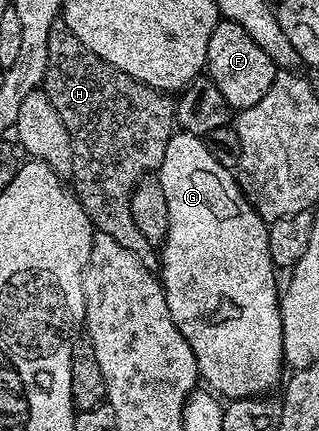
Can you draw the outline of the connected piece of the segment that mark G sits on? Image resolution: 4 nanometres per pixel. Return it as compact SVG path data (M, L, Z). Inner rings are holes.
M172 134L166 145L166 157L162 157L158 168L158 178L170 209L168 235L158 251L158 278L164 286L170 317L174 317L174 325L178 325L194 353L200 379L228 401L271 392L268 390L281 382L280 370L285 370L286 364L282 349L281 288L278 283L276 287L278 268L268 252L269 224L249 205L235 174L210 157L210 149L206 149L199 135Z

